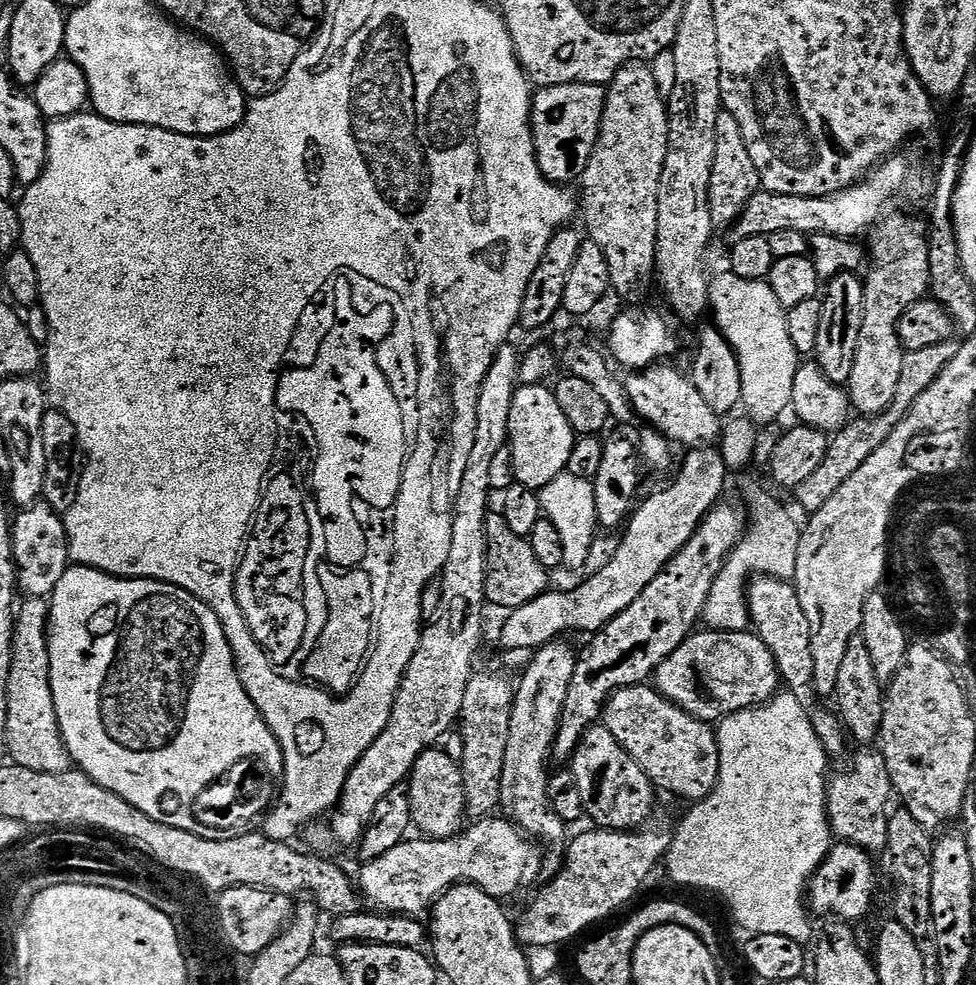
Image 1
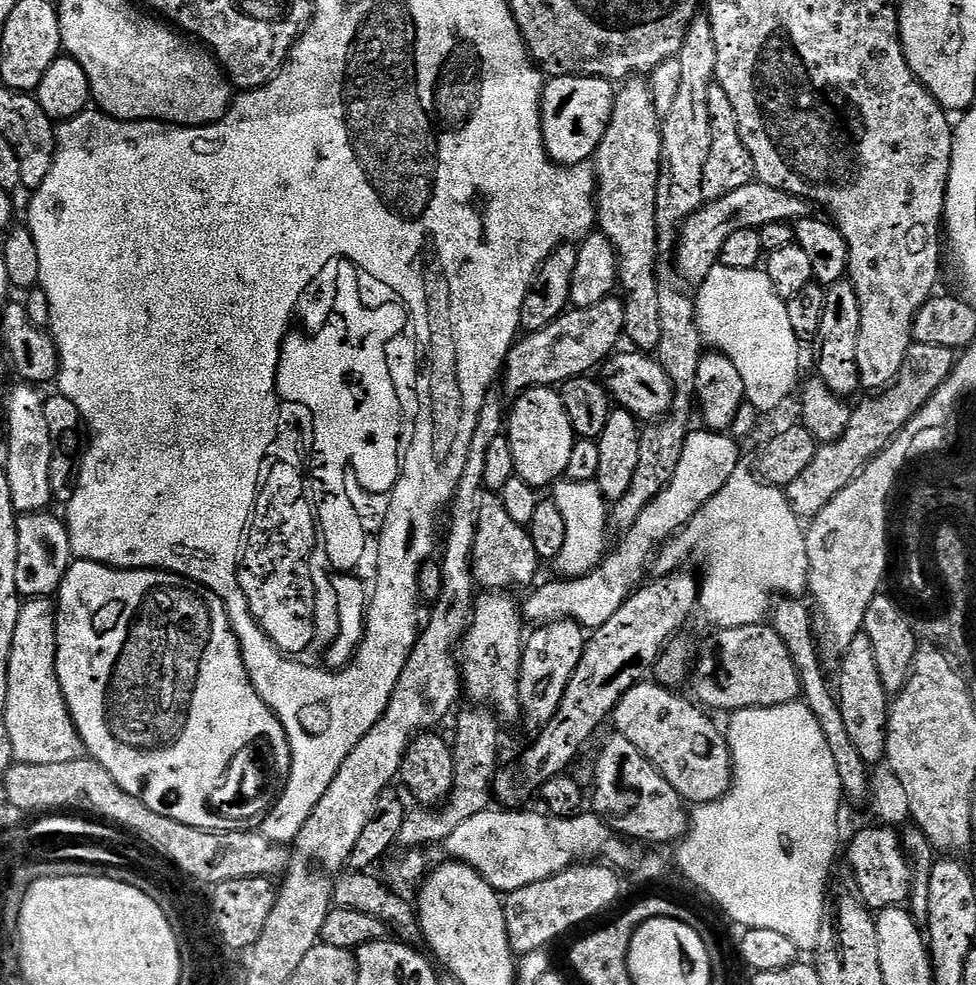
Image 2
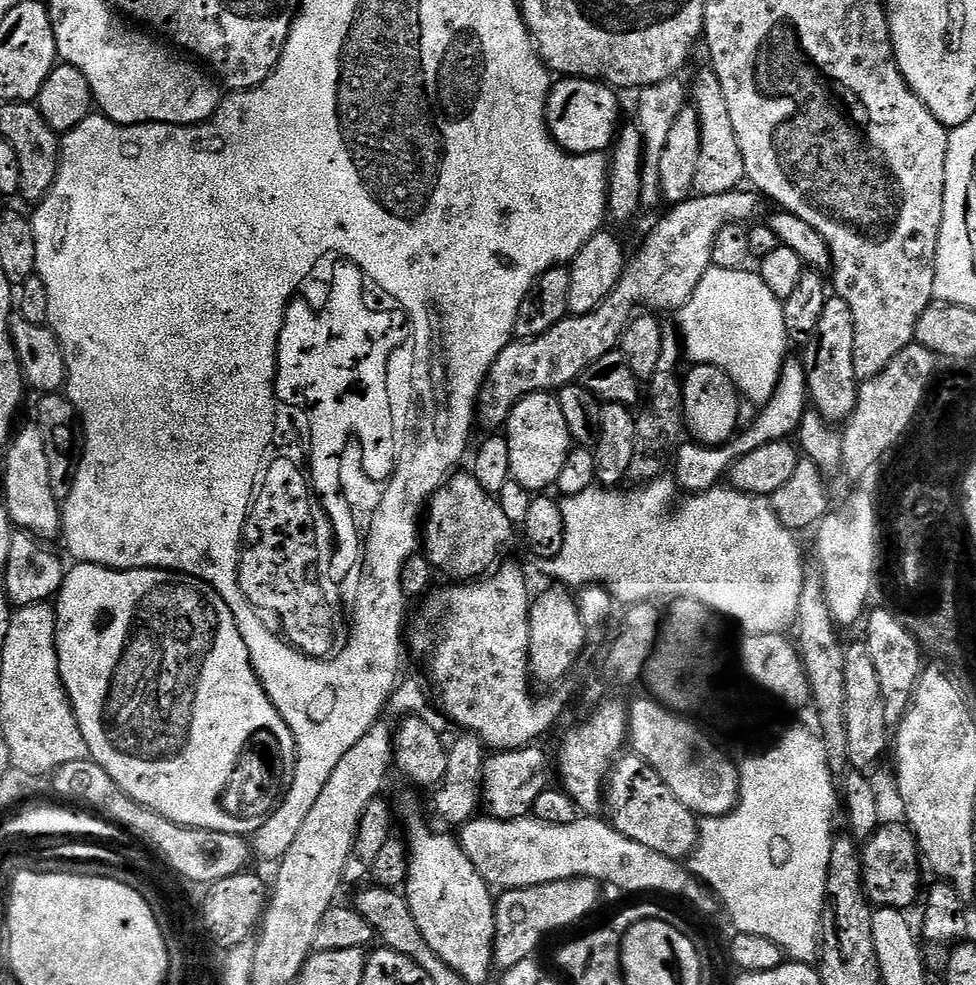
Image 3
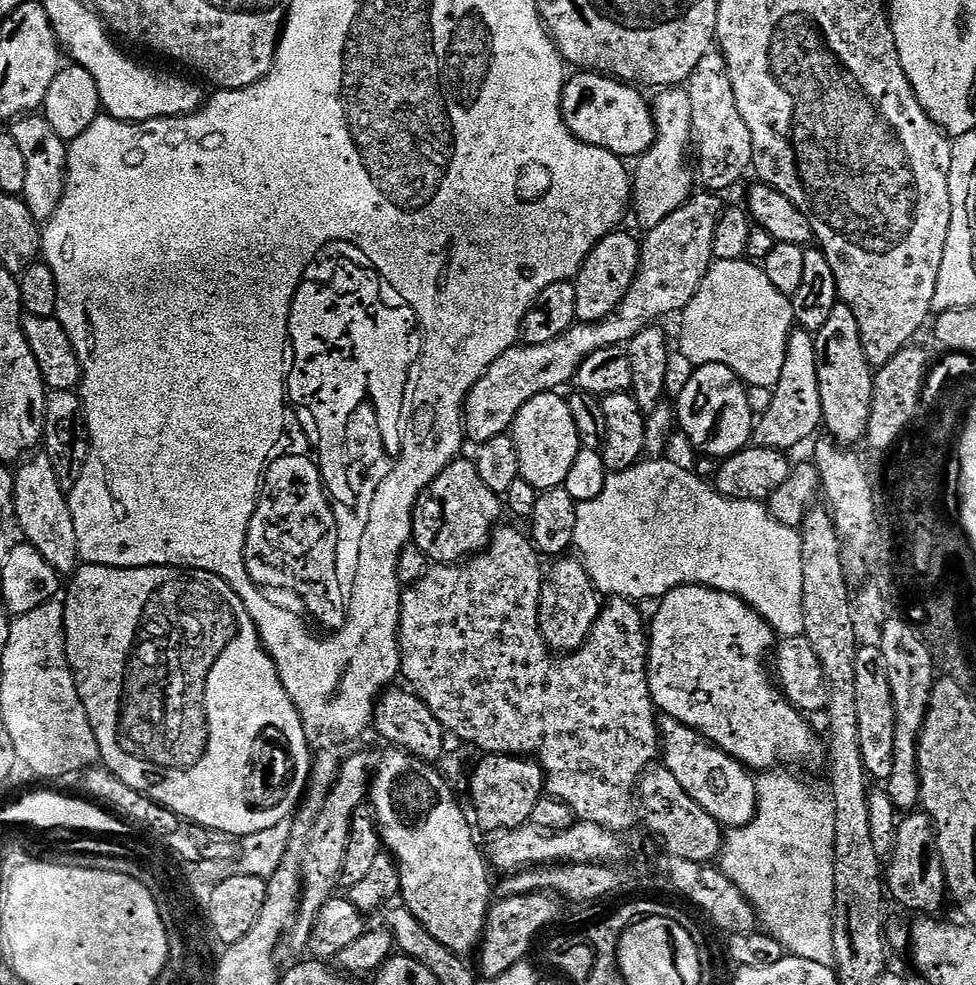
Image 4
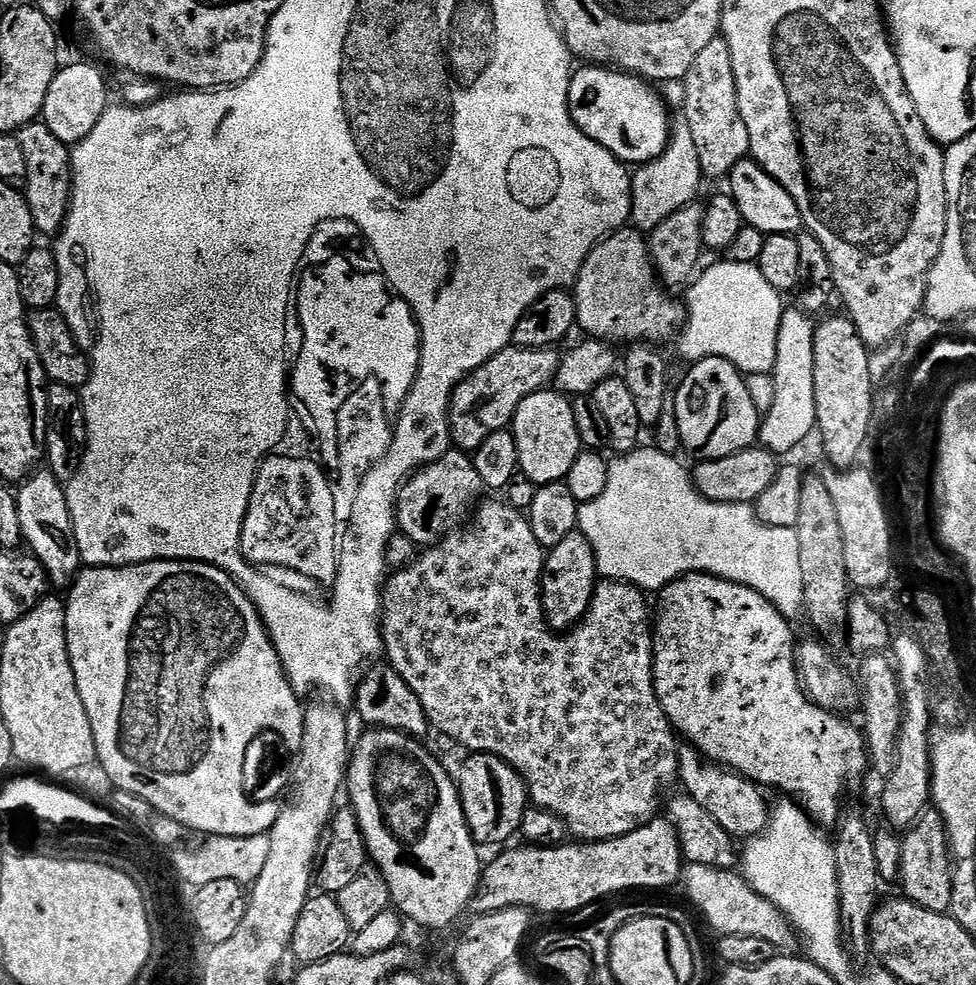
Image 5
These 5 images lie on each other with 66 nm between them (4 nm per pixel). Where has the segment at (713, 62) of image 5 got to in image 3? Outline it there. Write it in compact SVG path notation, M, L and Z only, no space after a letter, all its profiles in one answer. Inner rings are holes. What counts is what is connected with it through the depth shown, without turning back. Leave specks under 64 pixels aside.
M712 70L700 72L696 76L694 106L700 118L700 161L696 175L695 191L702 196L714 196L737 191L745 183L744 155L740 149L738 134L734 132L734 122L730 120L730 110L726 106L726 93L722 82Z

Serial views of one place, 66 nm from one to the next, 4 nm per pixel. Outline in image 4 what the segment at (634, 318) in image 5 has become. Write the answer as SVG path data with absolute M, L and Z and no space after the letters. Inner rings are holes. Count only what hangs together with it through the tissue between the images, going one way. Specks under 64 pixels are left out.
M617 230L603 236L592 247L592 252L584 259L584 265L574 281L578 294L577 321L593 324L596 320L606 318L615 312L620 299L626 295L636 277L636 268L640 265L640 244L632 236L627 236L624 230Z

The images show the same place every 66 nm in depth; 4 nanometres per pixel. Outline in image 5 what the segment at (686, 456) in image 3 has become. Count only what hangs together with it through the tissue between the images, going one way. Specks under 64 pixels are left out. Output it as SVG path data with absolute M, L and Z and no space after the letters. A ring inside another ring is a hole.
M800 308L785 309L779 324L778 347L771 375L775 382L774 404L760 424L759 443L777 456L790 453L816 428L817 402L814 389L815 321Z

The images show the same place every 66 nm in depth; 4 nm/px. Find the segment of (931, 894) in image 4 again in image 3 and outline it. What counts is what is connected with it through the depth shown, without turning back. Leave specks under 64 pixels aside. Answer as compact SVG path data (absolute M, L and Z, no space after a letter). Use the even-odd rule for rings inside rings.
M907 823L887 824L877 828L875 834L867 837L865 844L868 845L863 845L864 888L873 905L908 910L908 907L916 899L919 901L922 896L922 888L920 892L922 853L916 835L912 833Z

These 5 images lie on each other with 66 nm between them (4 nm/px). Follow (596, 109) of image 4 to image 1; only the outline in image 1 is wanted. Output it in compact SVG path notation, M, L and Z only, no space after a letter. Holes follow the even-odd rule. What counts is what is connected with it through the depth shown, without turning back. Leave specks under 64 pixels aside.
M553 84L541 87L533 95L532 137L536 143L536 161L547 180L572 186L583 177L598 142L605 95L603 84Z

